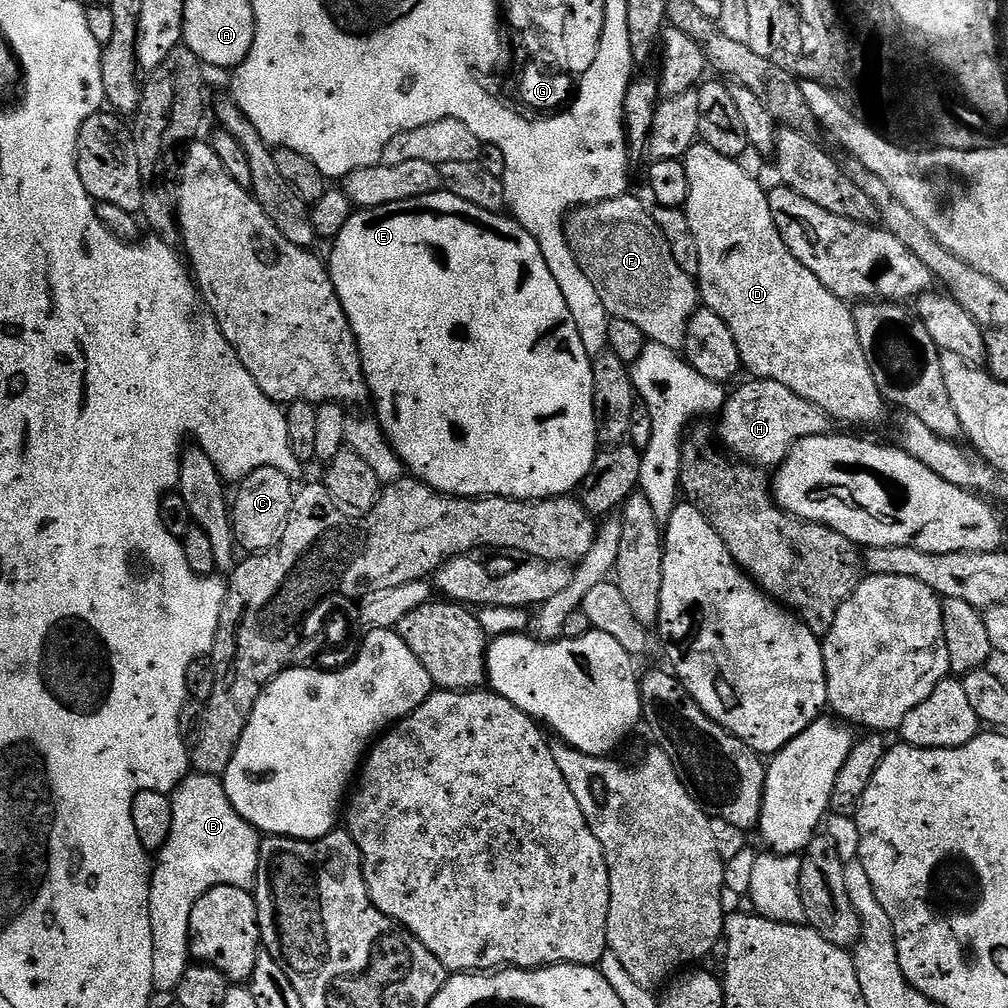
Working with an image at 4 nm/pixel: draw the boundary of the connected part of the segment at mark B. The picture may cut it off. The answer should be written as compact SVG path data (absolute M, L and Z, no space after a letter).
M189 774L171 793L170 799L172 801L170 838L166 838L166 842L160 847L159 853L155 857L152 869L152 885L150 886L150 930L154 934L154 982L152 987L157 993L168 992L168 994L175 993L178 982L182 982L182 974L186 974L186 970L190 967L188 935L190 934L190 910L194 906L194 902L198 902L198 898L202 898L202 894L206 894L206 890L214 890L214 886L238 886L249 890L255 889L258 866L260 865L260 841L262 839L261 833L257 832L250 822L246 822L242 818L242 814L238 814L238 810L234 810L230 798L226 798L226 790L221 777Z

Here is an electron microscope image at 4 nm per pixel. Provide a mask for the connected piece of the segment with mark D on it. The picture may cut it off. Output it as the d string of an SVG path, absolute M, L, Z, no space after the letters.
M703 142L693 144L692 149L682 157L682 161L689 183L688 200L682 207L682 211L688 215L690 230L694 234L694 242L698 246L698 262L700 263L698 291L700 298L703 307L718 314L718 318L722 318L722 322L726 322L730 334L734 334L734 342L738 346L741 365L747 371L749 368L753 377L780 382L782 386L786 386L786 389L792 390L794 394L798 394L806 402L813 403L814 406L820 408L833 421L841 420L844 424L878 423L884 416L886 401L874 382L874 374L870 370L870 366L866 362L866 354L858 342L858 330L856 329L853 309L845 301L839 300L829 288L822 286L822 282L818 282L818 278L814 278L814 274L810 270L806 270L806 266L802 266L802 262L798 262L798 258L794 258L794 254L790 254L786 242L782 242L782 238L778 234L778 226L774 226L774 218L770 214L770 206L768 205L768 192L766 188L763 188L764 184L759 180L750 178L733 157L718 154L718 150L714 150Z

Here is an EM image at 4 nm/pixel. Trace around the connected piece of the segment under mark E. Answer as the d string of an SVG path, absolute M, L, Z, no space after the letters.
M441 190L406 202L353 211L350 222L342 226L342 234L331 241L330 248L332 253L326 256L326 267L360 348L370 400L373 405L376 403L375 419L393 451L415 479L435 492L466 500L501 496L507 500L535 502L566 496L581 487L598 453L593 357L589 356L586 346L582 346L582 334L578 334L578 326L574 326L570 306L566 306L566 298L562 298L562 290L558 290L558 282L554 282L554 274L550 274L550 266L546 266L538 242L516 219L499 212L487 212Z

